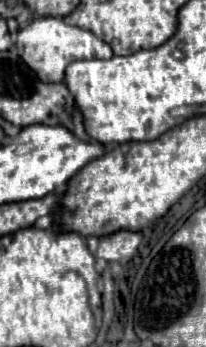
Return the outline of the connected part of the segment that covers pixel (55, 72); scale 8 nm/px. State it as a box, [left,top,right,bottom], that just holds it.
[16,16,112,82]

